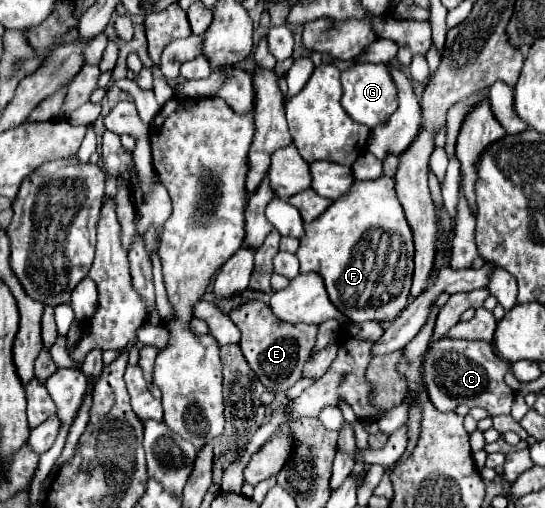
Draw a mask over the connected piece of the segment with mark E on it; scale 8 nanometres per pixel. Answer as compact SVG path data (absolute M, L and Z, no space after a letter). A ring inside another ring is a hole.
M250 301L246 305L236 307L230 313L230 319L242 331L242 339L240 339L242 353L250 363L250 369L258 375L264 387L268 387L274 393L286 391L302 377L302 367L310 357L310 351L316 341L316 331L318 331L316 325L302 325L302 323L292 325L278 321L272 309L262 301Z

